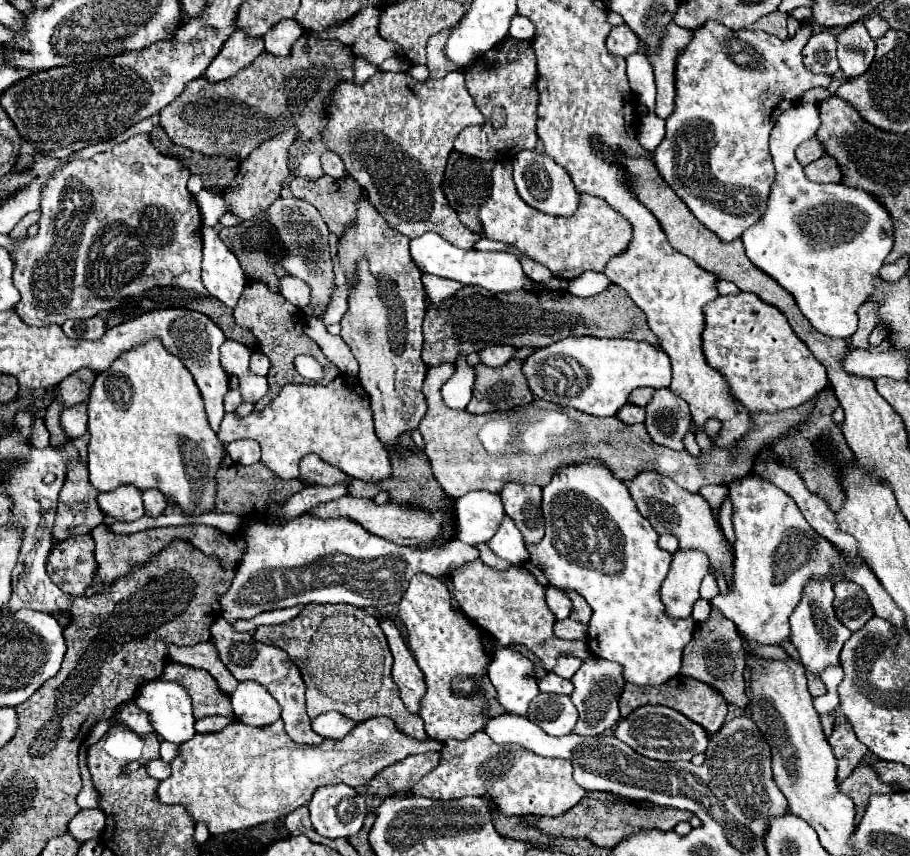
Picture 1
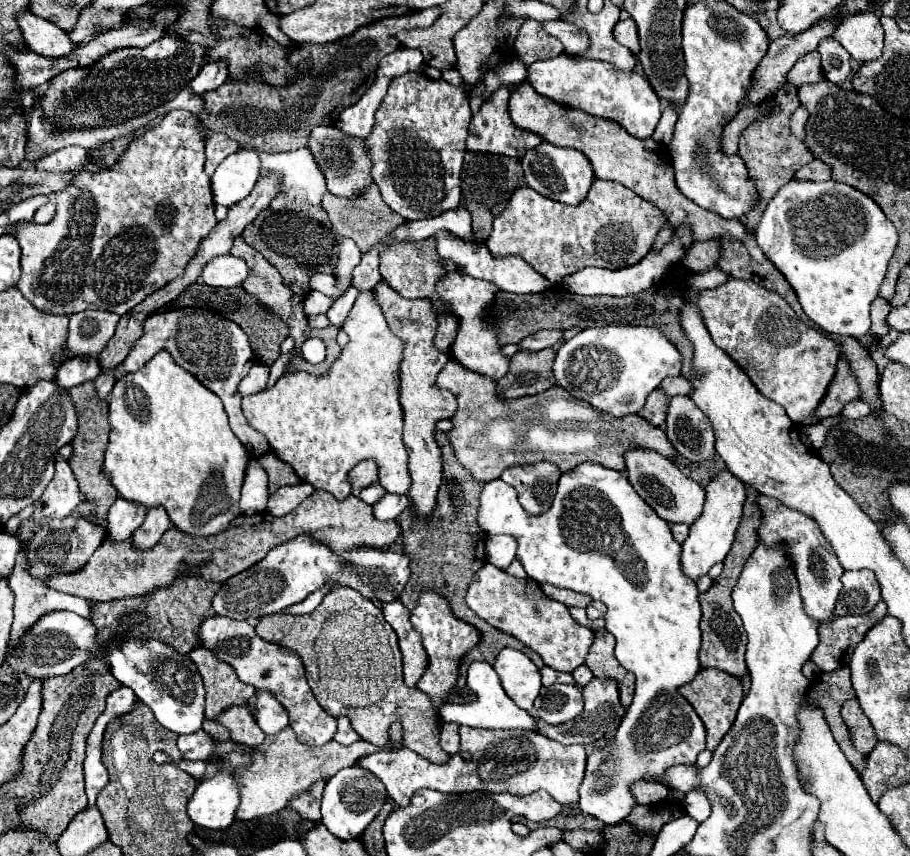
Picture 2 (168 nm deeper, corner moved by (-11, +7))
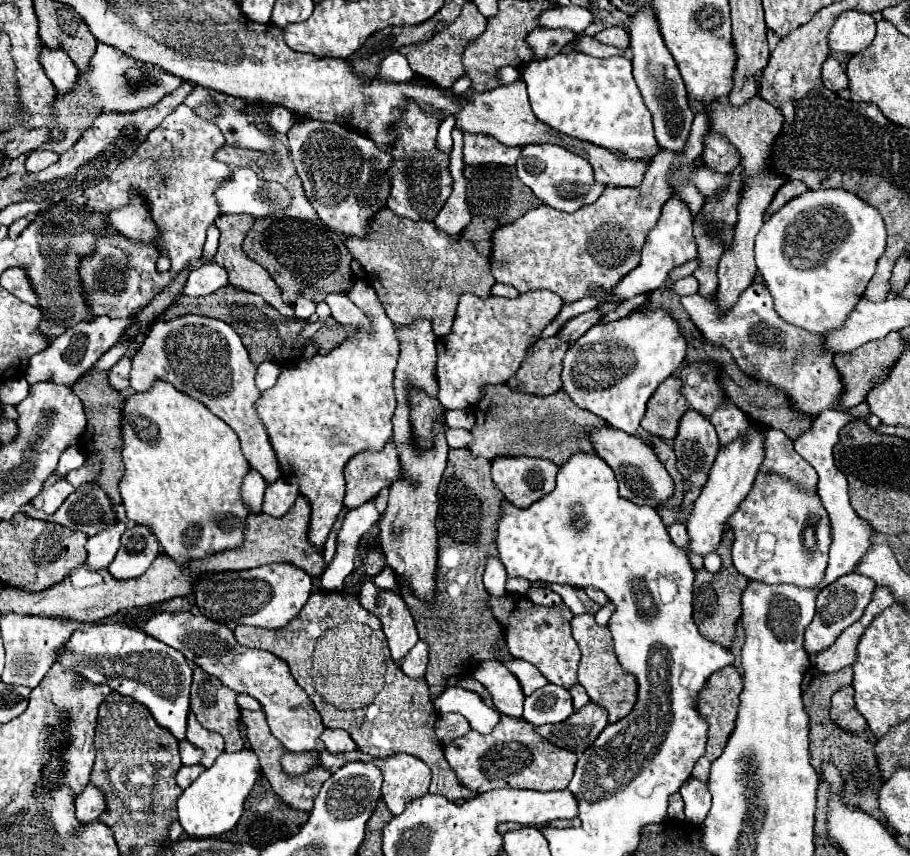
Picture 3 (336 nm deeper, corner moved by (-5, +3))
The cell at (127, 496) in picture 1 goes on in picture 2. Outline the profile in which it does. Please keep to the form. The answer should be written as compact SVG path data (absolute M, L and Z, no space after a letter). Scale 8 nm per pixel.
M117 497L109 509L107 535L115 541L129 539L139 523L143 523L145 513L147 507L139 507L139 503L127 503L123 497Z

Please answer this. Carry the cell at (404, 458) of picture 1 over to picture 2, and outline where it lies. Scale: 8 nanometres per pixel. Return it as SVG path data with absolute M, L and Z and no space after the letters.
M443 433L437 435L439 443L441 443L441 457L443 457L443 483L439 487L437 493L437 505L431 511L431 519L423 517L423 515L415 515L413 507L407 507L403 511L403 515L399 515L399 523L403 527L403 543L405 543L405 553L411 557L411 579L405 587L405 591L401 593L401 601L413 609L417 605L417 597L423 589L433 589L441 595L445 595L451 603L453 613L471 623L473 627L479 629L481 633L481 643L471 649L471 653L467 653L467 657L461 663L459 669L459 683L455 686L455 693L451 694L449 701L451 703L465 704L464 699L459 695L459 691L466 687L467 669L473 661L485 661L489 665L495 663L495 657L499 655L501 649L505 649L507 645L513 649L523 651L525 655L529 653L529 647L519 643L515 637L491 627L487 621L483 621L479 615L475 615L467 603L465 603L465 593L467 587L471 583L471 577L475 575L477 569L481 569L487 559L485 559L485 541L487 535L479 529L475 515L477 515L477 507L479 507L479 493L483 489L485 483L475 481L463 467L459 467L453 449L447 441L447 437Z

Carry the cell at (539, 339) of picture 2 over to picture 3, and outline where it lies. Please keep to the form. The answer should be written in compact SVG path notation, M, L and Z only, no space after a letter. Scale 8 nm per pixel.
M597 309L587 311L587 313L581 313L581 315L573 317L571 321L567 321L567 323L563 325L561 331L559 331L559 335L561 335L561 339L565 339L567 343L575 343L581 335L585 335L585 333L587 333L593 325L597 325L601 319L603 319L603 315L601 315L601 311L597 311Z

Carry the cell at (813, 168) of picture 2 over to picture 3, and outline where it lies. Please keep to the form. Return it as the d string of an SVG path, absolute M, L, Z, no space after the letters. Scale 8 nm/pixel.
M787 181L785 185L781 185L781 187L777 189L775 197L773 197L773 203L771 203L769 211L765 213L765 219L771 217L773 213L777 213L787 201L791 201L793 197L797 197L797 195L801 195L801 193L805 193L805 191L807 191L805 183L799 183L799 181Z

